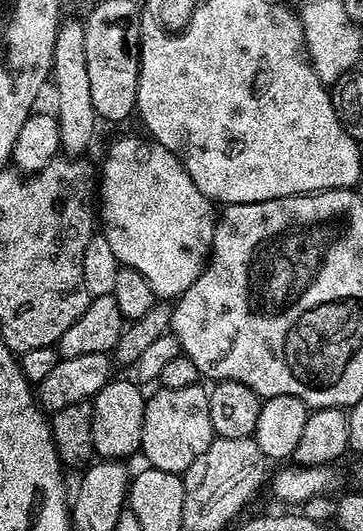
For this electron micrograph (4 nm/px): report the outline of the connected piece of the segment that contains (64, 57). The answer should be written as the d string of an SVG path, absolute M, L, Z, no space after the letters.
M61 19L60 29L54 42L51 87L56 87L56 109L54 115L60 127L60 146L69 157L80 158L92 144L96 136L98 117L94 101L90 98L90 74L86 70L86 30L85 21Z

